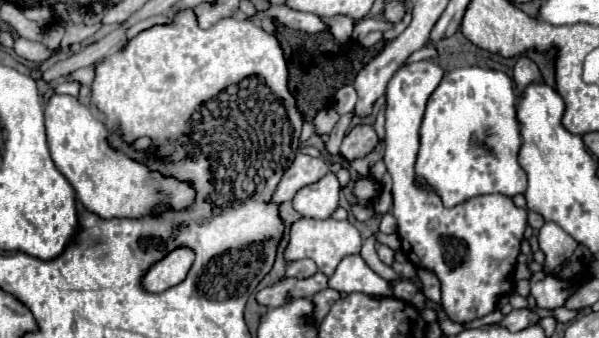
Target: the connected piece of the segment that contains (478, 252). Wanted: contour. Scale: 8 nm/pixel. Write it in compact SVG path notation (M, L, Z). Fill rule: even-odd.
M428 60L404 64L398 72L390 78L386 88L386 138L388 152L384 152L384 162L392 176L392 214L398 222L398 238L402 244L402 252L406 258L416 266L432 272L440 280L442 290L442 308L454 322L472 322L476 318L484 318L486 314L496 310L498 298L512 292L512 270L516 258L520 254L520 242L524 230L528 226L528 216L524 208L516 208L510 198L502 198L502 194L488 194L482 198L472 198L456 208L444 208L438 194L430 190L422 190L414 182L414 162L418 152L418 132L422 114L426 108L426 98L434 92L434 86L442 80L442 68ZM436 220L438 226L430 228L430 222Z

